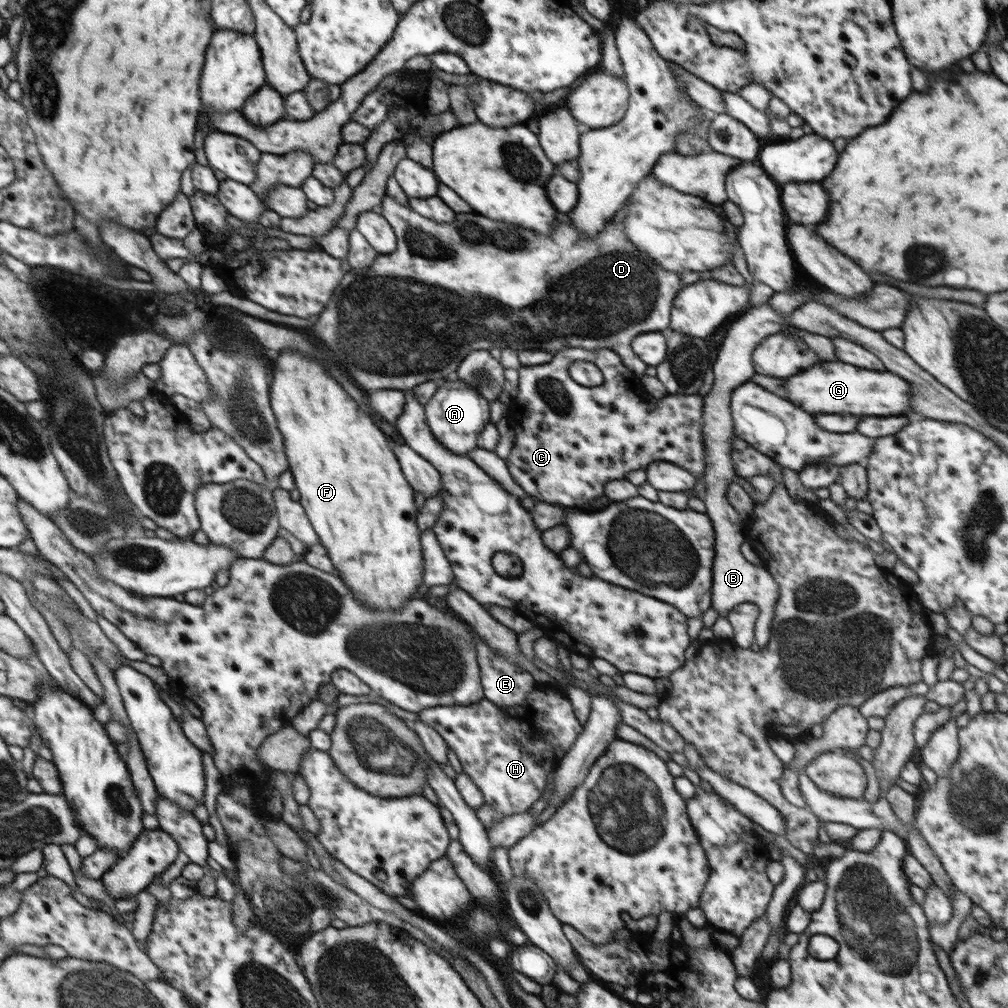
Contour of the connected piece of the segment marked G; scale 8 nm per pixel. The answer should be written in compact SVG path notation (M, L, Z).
M822 362L784 380L784 398L808 414L856 414L856 416L898 416L910 414L910 384L890 372L862 370L844 362Z

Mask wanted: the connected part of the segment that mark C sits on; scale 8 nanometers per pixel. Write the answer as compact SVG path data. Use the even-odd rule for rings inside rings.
M566 348L554 354L544 366L520 367L518 395L508 407L507 415L515 439L505 461L512 478L530 498L566 507L584 502L588 504L590 500L605 494L605 483L624 479L628 472L647 467L651 462L674 462L698 479L706 470L706 447L702 432L704 401L703 396L697 394L667 394L661 399L652 397L644 390L640 376L629 371L620 356L609 348ZM578 360L597 364L604 382L593 387L574 382L570 378L569 368Z

